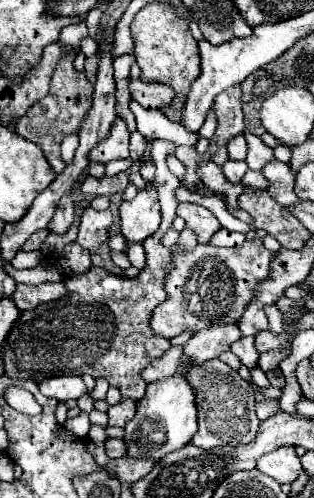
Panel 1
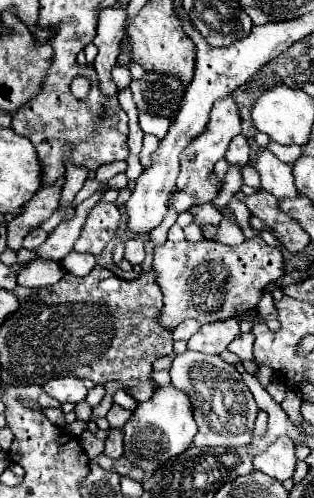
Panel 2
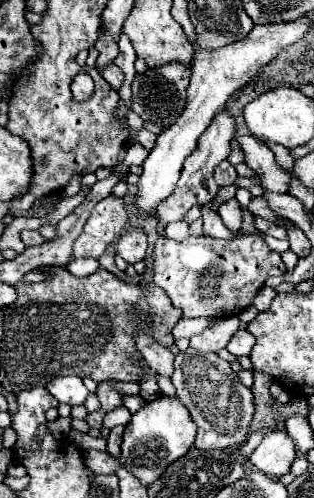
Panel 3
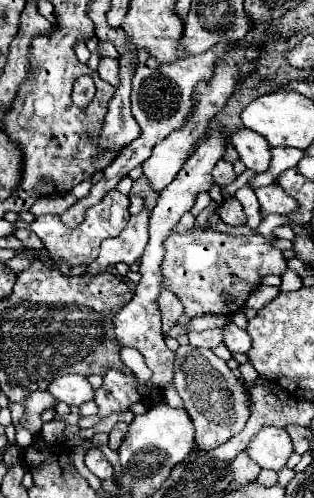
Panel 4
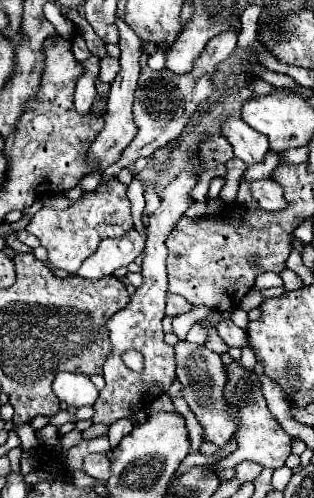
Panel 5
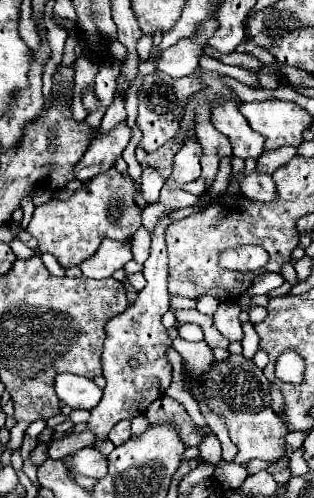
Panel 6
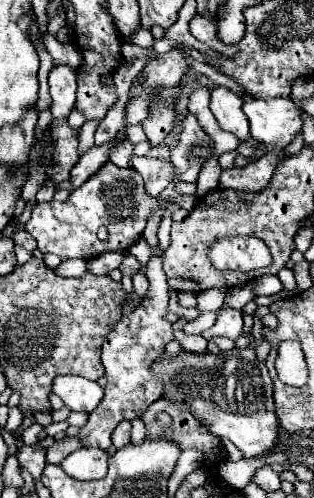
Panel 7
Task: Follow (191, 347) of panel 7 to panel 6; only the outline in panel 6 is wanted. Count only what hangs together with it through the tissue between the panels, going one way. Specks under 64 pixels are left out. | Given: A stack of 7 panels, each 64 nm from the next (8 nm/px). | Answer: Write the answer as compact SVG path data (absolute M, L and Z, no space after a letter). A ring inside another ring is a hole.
M176 336L174 342L172 342L172 346L184 358L186 370L188 370L190 378L194 378L194 380L198 380L202 376L202 372L206 372L214 364L212 350L208 348L208 344L204 340L200 340L200 342L188 342L188 340L182 340L180 336Z

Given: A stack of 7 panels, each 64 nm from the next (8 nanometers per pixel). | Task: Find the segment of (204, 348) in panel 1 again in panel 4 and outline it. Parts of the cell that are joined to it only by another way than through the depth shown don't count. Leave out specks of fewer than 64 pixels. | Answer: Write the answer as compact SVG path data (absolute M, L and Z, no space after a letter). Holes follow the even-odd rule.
M220 328L204 330L204 332L190 332L188 338L190 338L190 344L198 346L198 348L214 348L214 346L218 346L222 342Z

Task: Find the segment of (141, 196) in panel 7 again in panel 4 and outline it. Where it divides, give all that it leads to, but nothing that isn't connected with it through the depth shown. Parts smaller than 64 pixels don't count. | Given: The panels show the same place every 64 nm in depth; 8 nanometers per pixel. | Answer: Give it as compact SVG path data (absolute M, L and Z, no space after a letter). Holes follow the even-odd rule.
M110 190L98 204L94 204L86 210L84 220L76 228L66 226L60 220L60 216L56 216L56 214L44 214L44 216L38 216L30 224L30 230L42 240L42 244L50 252L52 260L66 262L70 268L74 268L74 266L82 266L82 264L96 260L100 242L106 240L106 238L118 236L128 226L128 220L130 220L128 206L130 206L130 200L128 200L126 194L122 194L118 190Z

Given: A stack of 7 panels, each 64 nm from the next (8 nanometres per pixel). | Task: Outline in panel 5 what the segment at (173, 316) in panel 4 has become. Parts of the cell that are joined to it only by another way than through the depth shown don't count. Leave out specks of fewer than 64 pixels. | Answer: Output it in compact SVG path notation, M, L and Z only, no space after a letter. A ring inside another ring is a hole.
M168 294L166 314L178 316L178 314L184 314L184 312L190 312L190 310L192 310L192 304L188 300L184 300L182 296L176 296L176 294Z

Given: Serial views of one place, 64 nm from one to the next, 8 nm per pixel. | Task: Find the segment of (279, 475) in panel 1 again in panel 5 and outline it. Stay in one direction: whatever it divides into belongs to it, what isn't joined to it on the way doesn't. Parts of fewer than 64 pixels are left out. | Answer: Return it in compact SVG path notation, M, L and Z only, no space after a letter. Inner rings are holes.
M230 362L226 366L226 386L224 386L224 400L226 400L226 408L228 414L232 416L232 420L236 420L238 428L234 432L234 440L238 444L236 451L228 457L214 462L209 466L209 470L221 468L234 468L236 464L244 462L244 460L252 460L258 462L266 468L280 468L284 466L284 460L290 454L290 446L292 440L286 434L286 430L278 424L278 420L274 418L274 414L268 410L266 406L266 398L262 394L262 382L258 378L258 374L254 370L246 370L240 362Z

